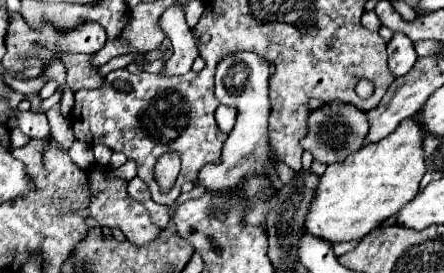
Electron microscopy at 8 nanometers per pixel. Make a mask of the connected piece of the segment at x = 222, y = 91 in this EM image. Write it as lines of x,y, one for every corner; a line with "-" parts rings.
235,52
225,56
223,60
219,60
217,70
215,70
215,96
221,104
229,104
235,106
239,110
237,114
237,124
233,128
233,132
229,134
225,146
223,146
223,158
219,164
209,164
199,172
199,180
197,184
203,184
209,192
233,192
235,186
241,186
241,180
247,180
253,174
269,174
273,168
271,162
271,148
267,142
267,118
269,118
269,64
267,60
263,60
261,56
253,54
253,52

